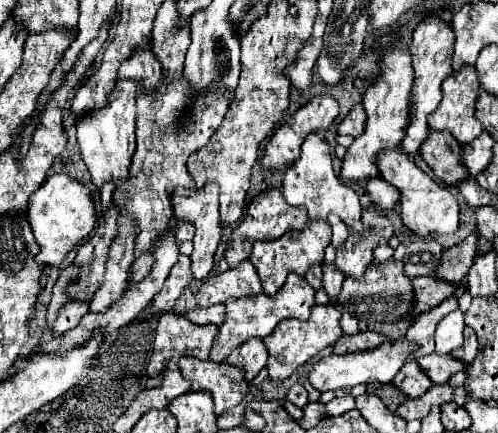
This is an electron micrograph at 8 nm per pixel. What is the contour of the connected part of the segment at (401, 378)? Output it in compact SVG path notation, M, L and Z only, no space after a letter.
M410 360L410 362L406 362L402 368L400 368L400 372L394 376L394 380L392 380L392 384L398 388L398 390L402 390L408 398L418 398L418 396L422 396L428 388L430 388L430 378L420 370L420 366L414 362L414 360Z

